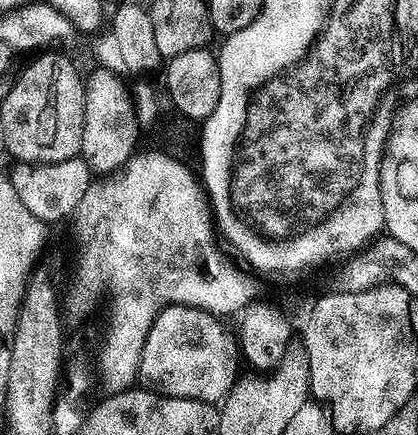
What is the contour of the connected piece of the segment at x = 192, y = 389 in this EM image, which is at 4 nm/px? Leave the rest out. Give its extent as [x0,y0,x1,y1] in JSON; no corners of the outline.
[138,303,241,403]

